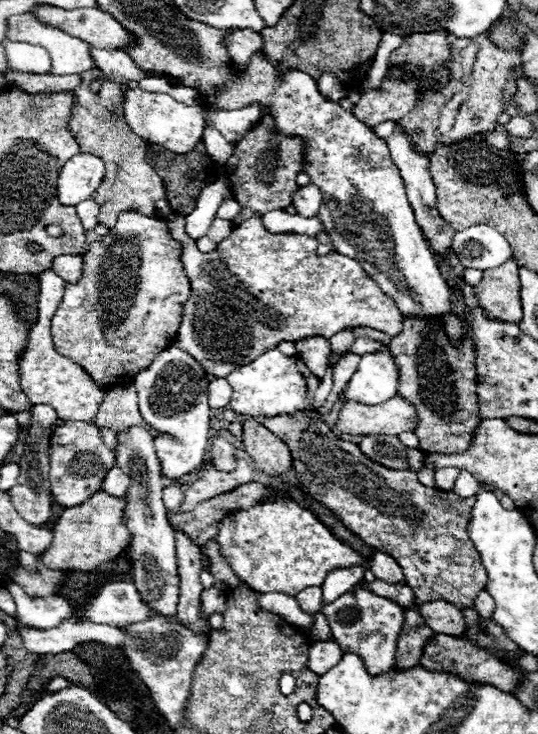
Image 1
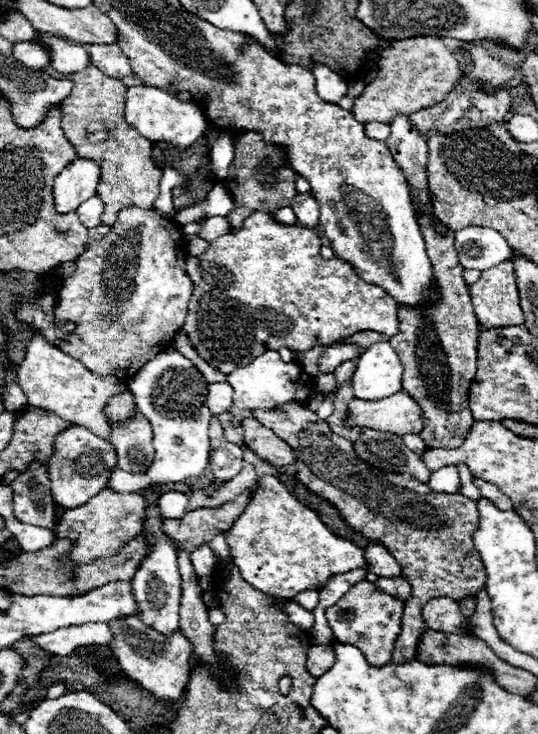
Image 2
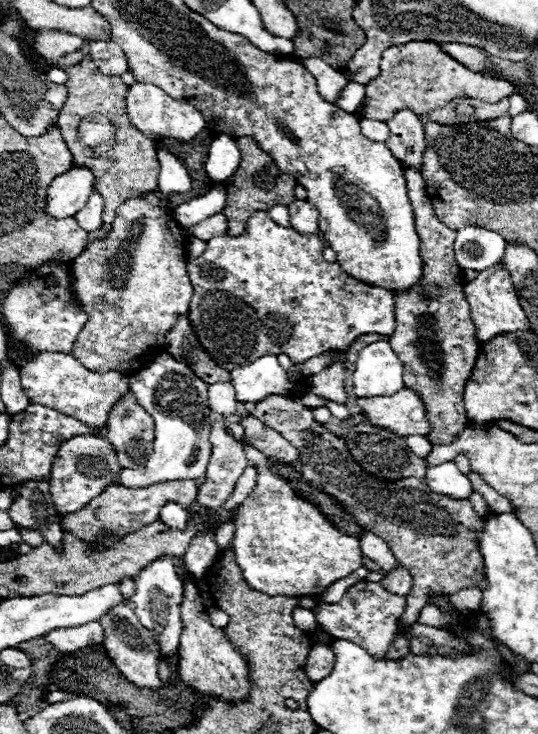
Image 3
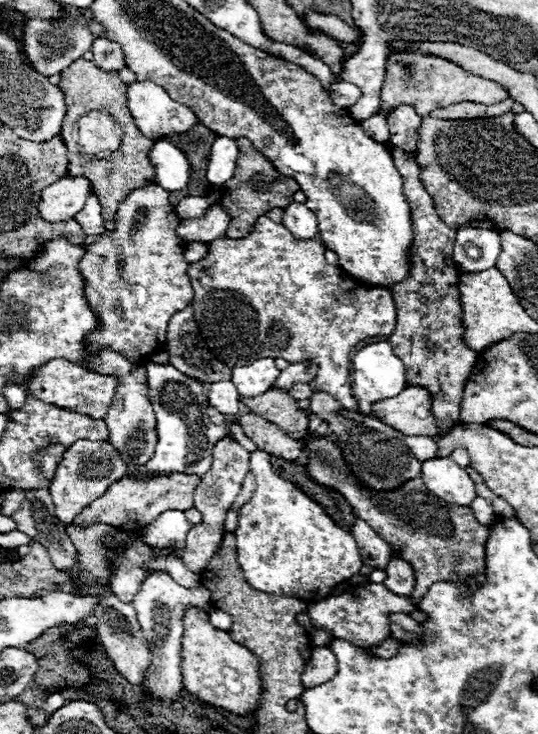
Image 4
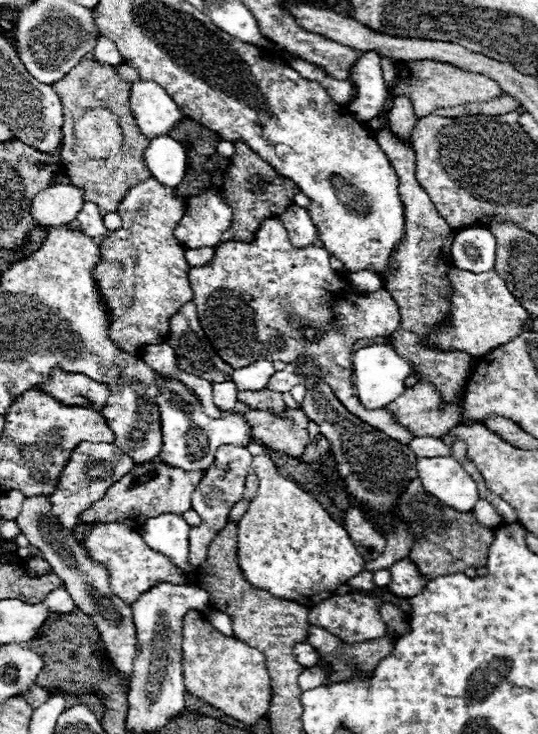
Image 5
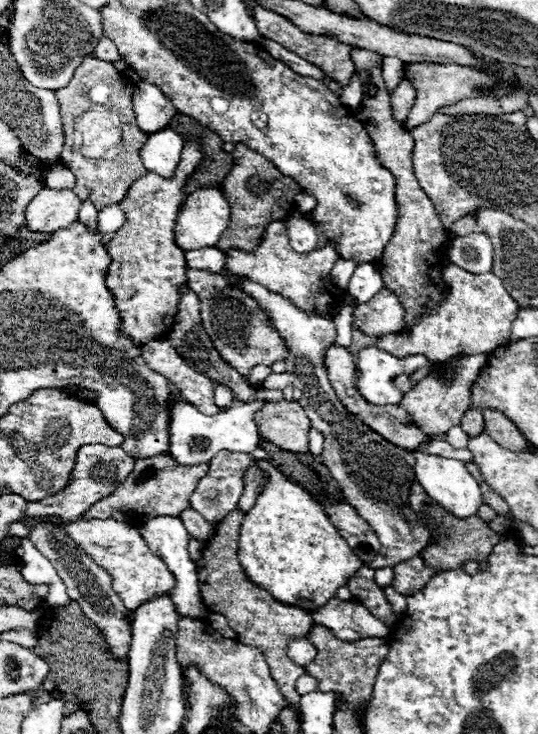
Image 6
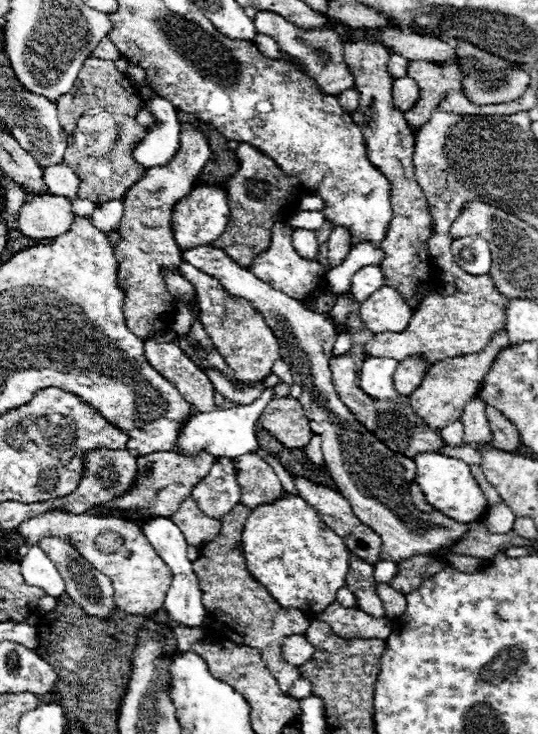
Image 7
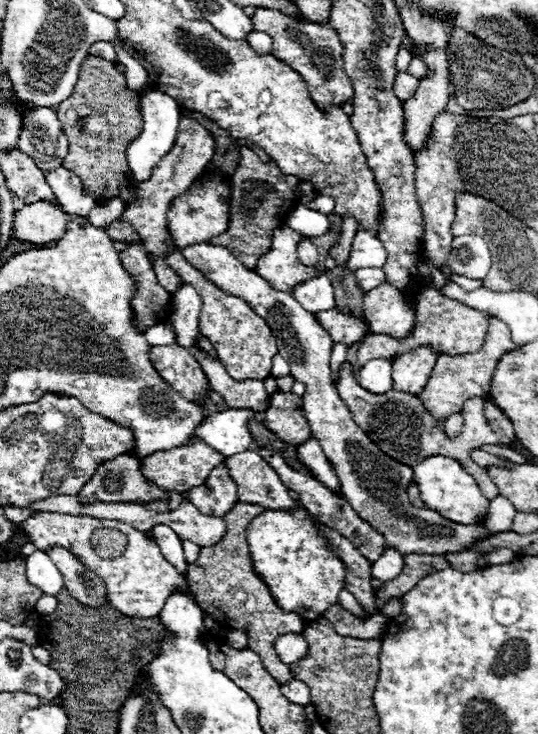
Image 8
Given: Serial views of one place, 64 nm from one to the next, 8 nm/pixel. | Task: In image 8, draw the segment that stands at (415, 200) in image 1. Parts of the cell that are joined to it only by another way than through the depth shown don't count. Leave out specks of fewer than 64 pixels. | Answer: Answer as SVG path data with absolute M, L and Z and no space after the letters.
M408 72L396 74L396 78L394 78L394 94L398 96L400 102L406 102L410 96L414 96L416 88L418 88L418 80L414 76L410 76Z

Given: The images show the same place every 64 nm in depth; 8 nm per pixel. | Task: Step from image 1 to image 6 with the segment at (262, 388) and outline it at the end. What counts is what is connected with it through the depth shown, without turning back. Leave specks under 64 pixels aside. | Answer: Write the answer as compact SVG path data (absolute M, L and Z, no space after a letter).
M258 364L258 366L254 366L254 368L250 370L250 374L248 374L248 376L242 376L242 378L246 380L246 384L248 384L248 386L252 386L252 388L260 388L260 386L264 384L266 376L270 376L270 374L272 374L272 368L270 368L270 366Z

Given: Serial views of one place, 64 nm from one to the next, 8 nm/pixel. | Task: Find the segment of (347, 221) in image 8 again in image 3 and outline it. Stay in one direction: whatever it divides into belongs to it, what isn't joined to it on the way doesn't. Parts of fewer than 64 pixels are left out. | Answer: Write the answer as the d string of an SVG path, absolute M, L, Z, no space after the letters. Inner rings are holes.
M254 212L254 216L248 220L244 234L240 236L216 236L208 242L206 252L198 258L198 260L190 260L188 262L188 272L190 272L190 280L194 284L194 296L190 300L190 326L194 328L194 334L198 336L198 342L202 344L202 348L206 348L208 356L214 358L216 364L222 364L226 370L234 370L242 364L250 364L254 362L258 356L266 356L266 354L288 354L292 362L306 362L312 356L318 356L324 350L348 350L348 346L352 344L352 340L360 334L384 334L384 336L392 336L394 334L394 294L388 292L386 288L378 288L378 286L370 286L364 284L356 278L352 278L350 274L346 274L342 270L342 266L338 262L326 262L322 258L322 248L324 244L320 242L320 238L316 234L300 234L294 228L284 228L276 222L272 222L268 218L266 212ZM344 362L332 364L328 370L323 370L317 375L312 375L307 380L308 391L328 400L344 404Z

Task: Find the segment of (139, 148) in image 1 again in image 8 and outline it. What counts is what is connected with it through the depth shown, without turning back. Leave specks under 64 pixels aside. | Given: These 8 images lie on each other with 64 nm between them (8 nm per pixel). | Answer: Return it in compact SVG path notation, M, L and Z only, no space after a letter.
M86 56L72 96L58 104L56 112L70 142L62 166L80 176L86 192L98 196L100 202L116 198L122 186L132 184L126 150L130 140L142 132L138 92L128 88L124 74L116 70L114 62Z

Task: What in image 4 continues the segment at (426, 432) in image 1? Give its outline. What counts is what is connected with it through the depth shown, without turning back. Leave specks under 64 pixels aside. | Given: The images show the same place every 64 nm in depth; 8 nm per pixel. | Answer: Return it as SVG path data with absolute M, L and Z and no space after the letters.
M386 144L390 148L390 154L394 156L394 164L400 172L400 176L406 180L406 200L410 200L410 212L414 216L414 248L412 248L412 260L414 260L414 270L412 276L400 284L390 286L390 292L394 296L396 302L396 328L390 334L388 342L394 350L394 354L406 364L406 382L410 386L422 386L430 392L432 396L432 414L434 420L438 424L438 436L446 436L452 428L460 426L460 404L462 404L462 392L464 392L464 384L476 364L478 352L474 352L472 348L468 348L468 344L464 342L464 324L462 324L462 304L460 304L460 290L458 290L458 278L460 278L460 270L452 260L452 246L454 246L454 238L456 238L456 230L446 226L440 216L436 214L436 208L432 204L430 194L424 190L424 184L420 180L420 168L416 164L416 160L396 148L392 148L390 144Z

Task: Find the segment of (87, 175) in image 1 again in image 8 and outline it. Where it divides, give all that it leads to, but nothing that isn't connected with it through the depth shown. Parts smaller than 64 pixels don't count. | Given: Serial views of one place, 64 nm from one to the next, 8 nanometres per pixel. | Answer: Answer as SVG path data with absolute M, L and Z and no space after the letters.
M46 200L32 202L16 210L14 214L14 236L32 244L46 244L64 236L68 214L62 204Z

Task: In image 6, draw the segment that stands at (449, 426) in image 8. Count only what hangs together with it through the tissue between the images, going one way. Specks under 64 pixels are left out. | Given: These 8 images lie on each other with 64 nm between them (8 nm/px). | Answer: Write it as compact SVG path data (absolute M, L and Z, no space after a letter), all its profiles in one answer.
M454 426L446 432L446 442L450 442L454 448L466 448L468 444L468 438L464 434L464 430L460 426Z

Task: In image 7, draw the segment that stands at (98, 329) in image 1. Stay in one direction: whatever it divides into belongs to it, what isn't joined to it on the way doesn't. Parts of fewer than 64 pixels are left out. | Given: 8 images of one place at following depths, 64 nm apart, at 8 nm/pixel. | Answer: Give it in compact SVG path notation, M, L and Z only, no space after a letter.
M184 124L180 130L180 148L176 158L164 168L146 170L146 174L126 192L122 200L124 218L118 230L120 242L114 246L114 256L118 256L118 268L122 268L122 288L126 288L126 326L140 340L148 340L150 332L162 332L172 324L176 298L168 292L164 274L180 274L178 264L182 264L182 250L172 234L172 210L178 200L192 190L196 176L208 160L210 148L206 136L190 124Z

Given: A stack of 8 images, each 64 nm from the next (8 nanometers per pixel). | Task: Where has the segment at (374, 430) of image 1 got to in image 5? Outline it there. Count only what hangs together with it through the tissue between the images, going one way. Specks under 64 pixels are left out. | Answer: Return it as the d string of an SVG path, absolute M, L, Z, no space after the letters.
M418 382L412 388L406 388L402 396L398 396L394 402L390 402L384 408L394 416L394 420L398 420L398 424L402 424L404 428L410 428L410 432L414 432L414 436L444 436L450 428L454 428L462 422L460 420L462 398L442 410L440 408L440 394L428 382Z

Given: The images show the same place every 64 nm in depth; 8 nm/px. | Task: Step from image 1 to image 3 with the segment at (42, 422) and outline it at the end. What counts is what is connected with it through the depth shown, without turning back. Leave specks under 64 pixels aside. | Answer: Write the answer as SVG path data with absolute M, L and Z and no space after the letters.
M28 480L26 484L18 484L16 490L20 496L12 502L8 512L14 524L38 530L46 542L58 544L64 532L48 490L48 480Z

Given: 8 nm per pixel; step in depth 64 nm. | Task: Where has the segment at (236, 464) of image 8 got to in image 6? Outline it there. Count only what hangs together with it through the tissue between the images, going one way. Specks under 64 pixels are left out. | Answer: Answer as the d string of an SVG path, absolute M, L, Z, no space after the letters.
M252 464L252 466L248 468L248 472L244 474L244 494L242 494L240 502L238 502L238 508L240 508L244 514L254 506L254 502L256 502L260 490L262 490L262 484L264 484L262 472L256 468L256 464Z

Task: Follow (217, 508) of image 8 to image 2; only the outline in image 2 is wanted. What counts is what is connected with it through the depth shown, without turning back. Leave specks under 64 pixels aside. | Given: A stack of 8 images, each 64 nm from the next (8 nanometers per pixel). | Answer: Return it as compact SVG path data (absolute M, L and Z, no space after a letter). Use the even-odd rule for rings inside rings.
M218 416L210 420L210 470L218 482L234 478L242 468L242 450L224 438ZM204 544L204 546L196 548L192 554L192 564L194 564L198 576L210 576L214 572L214 564L216 564L210 546Z

